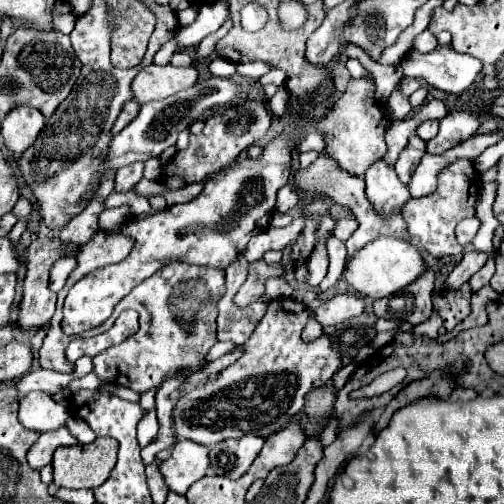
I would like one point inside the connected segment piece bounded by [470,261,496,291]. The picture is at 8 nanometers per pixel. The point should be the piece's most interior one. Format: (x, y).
(480, 278)

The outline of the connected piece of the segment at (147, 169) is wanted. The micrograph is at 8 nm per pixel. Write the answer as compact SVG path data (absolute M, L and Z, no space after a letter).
M152 157L144 163L143 177L146 177L148 180L157 180L162 173L162 161L160 157Z

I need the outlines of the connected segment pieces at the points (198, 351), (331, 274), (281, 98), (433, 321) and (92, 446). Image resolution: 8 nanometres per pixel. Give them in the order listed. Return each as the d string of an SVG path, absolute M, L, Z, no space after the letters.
M180 261L168 263L150 277L150 283L138 285L116 305L114 321L122 309L136 309L140 313L140 329L126 341L96 355L100 363L94 363L94 373L102 381L116 381L138 393L158 389L166 379L178 377L182 371L186 371L182 375L184 383L192 373L208 365L206 353L218 341L216 303L224 293L224 269L196 267Z
M332 235L332 241L326 241L326 249L330 255L330 271L326 275L326 279L322 281L322 285L318 287L318 291L326 291L330 287L336 285L336 281L340 279L342 271L344 271L344 259L346 259L346 247L344 243Z
M280 85L280 89L278 89L278 93L270 99L270 113L272 113L272 117L276 117L276 119L280 119L280 117L284 117L284 113L286 113L286 101L288 101L288 93L284 93L284 87Z
M432 313L432 317L424 323L424 325L418 325L414 329L410 329L414 335L428 335L432 339L438 337L438 329L440 329L440 317L438 313Z
M98 437L88 445L60 447L54 451L52 457L52 477L54 477L52 481L56 487L66 489L96 489L110 477L112 469L116 467L116 453L118 453L118 441L112 437Z

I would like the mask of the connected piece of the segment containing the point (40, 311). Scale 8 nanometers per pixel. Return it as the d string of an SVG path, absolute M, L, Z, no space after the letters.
M36 237L30 247L26 249L26 279L24 279L24 299L20 303L20 315L18 315L18 325L22 325L22 329L40 329L42 325L46 325L46 317L52 317L54 311L54 301L56 295L52 291L48 291L46 283L48 283L48 273L52 269L52 265L56 263L56 259L60 259L60 255L64 253L74 253L76 255L76 247L72 245L64 245L60 239L50 239L50 237Z

